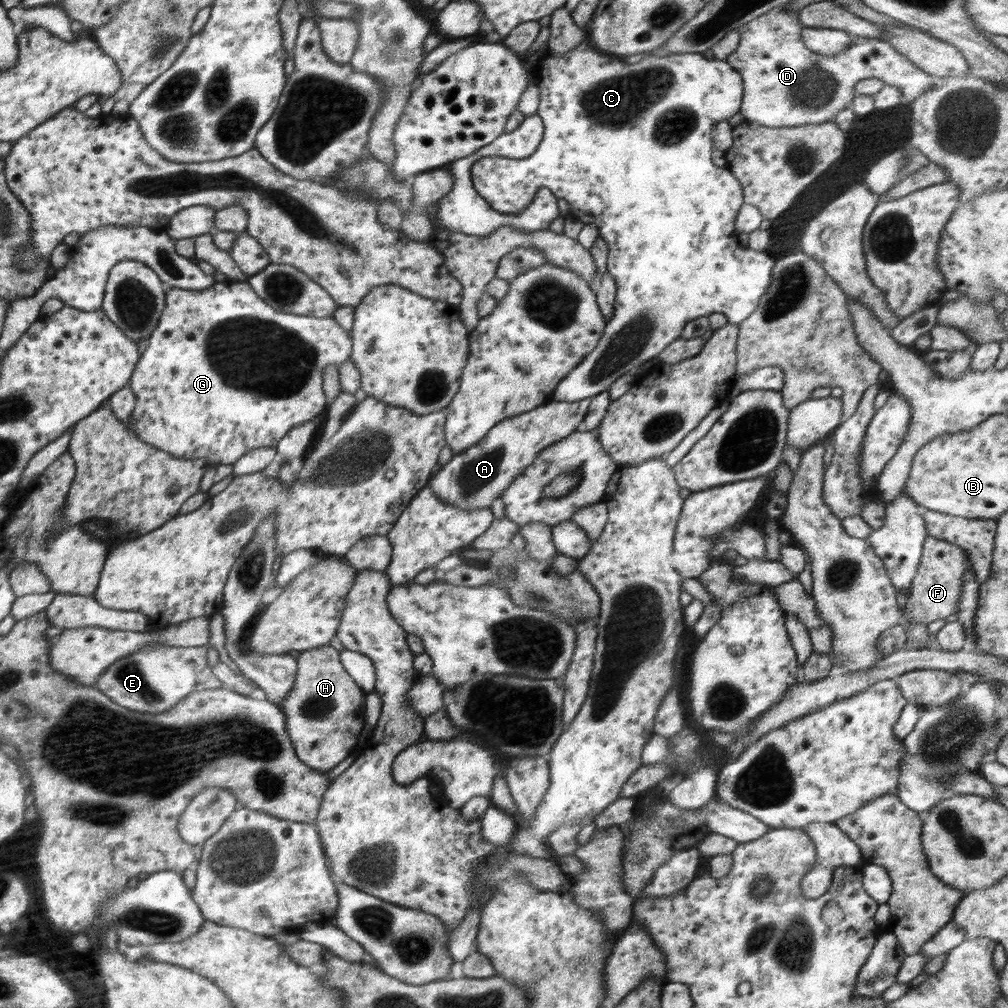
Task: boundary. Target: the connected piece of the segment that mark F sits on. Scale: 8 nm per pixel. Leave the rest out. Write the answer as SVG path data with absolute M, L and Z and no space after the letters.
M926 537L923 544L920 566L912 580L910 596L902 612L902 622L912 621L918 625L928 625L936 620L952 619L958 613L960 595L962 595L962 579L964 579L965 553L959 546L951 542Z

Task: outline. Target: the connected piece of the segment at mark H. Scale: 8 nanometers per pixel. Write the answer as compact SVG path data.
M328 643L297 655L292 691L281 702L295 755L313 770L327 772L347 757L359 742L365 723L365 694L346 672L339 651Z

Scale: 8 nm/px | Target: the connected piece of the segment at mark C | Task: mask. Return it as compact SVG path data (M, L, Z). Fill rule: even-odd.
M589 38L569 50L569 53L555 57L550 52L535 67L538 74L537 88L539 106L537 114L542 119L544 136L536 152L528 158L513 159L500 155L485 156L476 160L471 168L472 184L476 192L490 203L494 211L500 213L520 213L524 211L540 188L549 188L557 199L564 199L570 206L570 216L585 225L593 224L597 227L599 237L608 244L606 260L606 273L611 274L616 282L615 311L607 320L602 338L598 345L583 358L574 370L571 370L554 389L553 399L560 402L576 402L590 400L593 396L608 391L610 385L632 368L643 368L647 362L657 362L660 352L670 346L682 332L687 322L696 317L709 314L722 313L727 316L728 322L739 325L757 309L760 299L768 290L771 283L771 272L774 259L765 251L745 250L738 242L735 232L735 220L742 208L742 185L734 178L727 165L718 167L712 163L710 154L713 152L712 128L719 122L728 120L740 112L744 98L744 81L742 75L727 60L706 59L702 53L669 54L666 58L644 58L640 64L624 64L614 56L601 52L592 46Z

